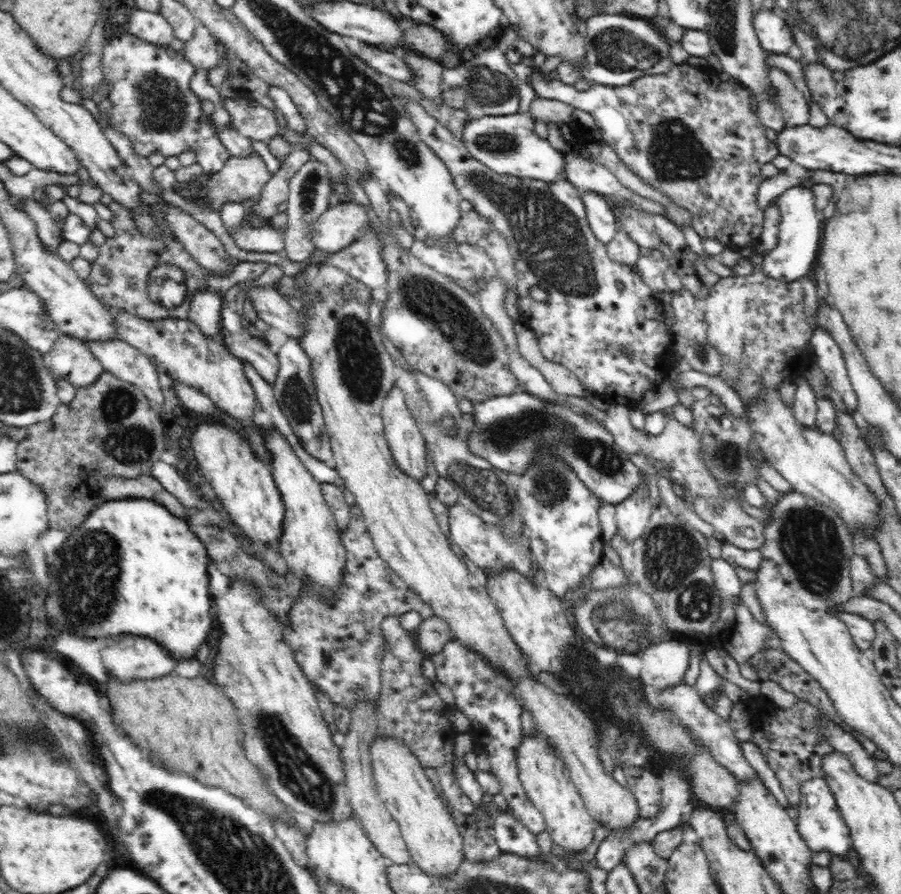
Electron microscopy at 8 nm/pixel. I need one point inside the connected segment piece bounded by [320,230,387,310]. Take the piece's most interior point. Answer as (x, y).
(362, 259)

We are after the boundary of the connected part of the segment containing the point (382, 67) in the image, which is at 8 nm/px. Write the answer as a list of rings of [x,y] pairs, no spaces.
[[[366,44],[361,50],[358,50],[356,55],[374,70],[392,77],[394,82],[407,84],[408,80],[414,78],[414,71],[410,69],[410,65],[404,59],[391,52],[380,50],[378,46]]]

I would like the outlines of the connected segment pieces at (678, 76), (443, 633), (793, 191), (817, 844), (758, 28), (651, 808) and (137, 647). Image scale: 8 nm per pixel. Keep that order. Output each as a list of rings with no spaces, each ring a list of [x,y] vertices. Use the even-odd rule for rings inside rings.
[[[685,62],[672,66],[666,74],[642,76],[621,87],[595,83],[588,90],[578,91],[574,85],[560,79],[548,80],[548,73],[538,67],[532,67],[527,81],[536,97],[557,99],[589,112],[600,128],[597,137],[602,137],[626,166],[644,166],[637,176],[659,188],[674,204],[688,209],[692,213],[692,227],[702,239],[716,239],[726,244],[734,234],[744,234],[742,230],[750,230],[750,236],[759,238],[763,211],[756,200],[762,182],[762,166],[778,156],[778,147],[768,140],[765,126],[752,110],[752,92],[735,80],[722,81],[719,76],[716,76],[716,84],[706,80],[708,78],[700,68],[695,69]]]
[[[437,616],[426,618],[417,628],[413,635],[418,643],[419,650],[430,658],[438,654],[444,645],[452,638],[452,630],[448,627],[448,622]]]
[[[794,186],[776,198],[781,212],[778,242],[771,252],[762,254],[762,273],[776,281],[796,281],[816,265],[816,253],[821,243],[824,219],[815,207],[815,196],[810,187]]]
[[[820,776],[803,782],[800,786],[800,792],[801,799],[797,806],[798,822],[796,822],[796,827],[804,843],[806,843],[806,847],[812,853],[828,852],[838,857],[846,855],[853,846],[853,839],[848,826],[838,811],[835,796],[829,789],[825,778]]]
[[[761,9],[753,16],[754,32],[760,46],[767,53],[791,54],[794,52],[794,37],[786,21],[772,10]]]
[[[622,767],[627,779],[626,788],[635,796],[641,818],[654,818],[660,810],[661,788],[657,774],[646,768]]]
[[[130,636],[122,642],[116,642],[110,648],[100,650],[102,654],[102,666],[104,672],[110,675],[116,675],[120,681],[135,681],[136,679],[155,679],[175,670],[177,661],[156,641],[150,638]]]

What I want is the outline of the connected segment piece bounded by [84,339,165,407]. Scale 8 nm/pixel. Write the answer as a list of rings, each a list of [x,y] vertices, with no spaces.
[[[84,341],[94,357],[102,364],[104,372],[114,374],[119,380],[130,381],[153,403],[160,406],[164,401],[160,369],[150,358],[142,355],[124,341],[109,342]]]

